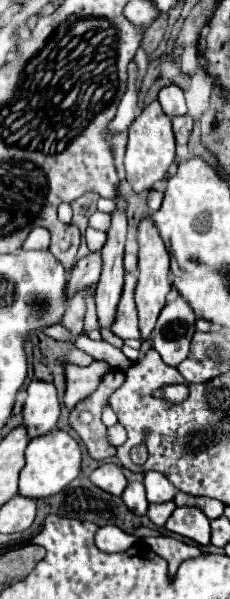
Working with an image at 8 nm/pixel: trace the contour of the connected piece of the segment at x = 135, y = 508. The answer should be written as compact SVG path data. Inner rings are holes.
M131 482L131 484L127 484L127 488L125 488L125 492L123 492L121 498L125 500L125 504L129 506L131 512L135 512L135 514L139 514L139 516L147 512L149 502L147 502L147 498L145 498L145 486L143 486L141 482Z

